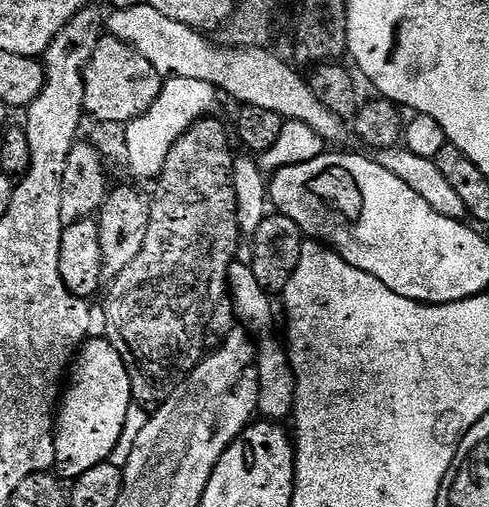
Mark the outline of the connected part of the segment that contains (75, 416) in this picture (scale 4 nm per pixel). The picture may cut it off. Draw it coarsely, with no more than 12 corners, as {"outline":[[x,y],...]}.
{"outline":[[87,339],[56,409],[54,468],[109,461],[132,403],[128,370]]}

